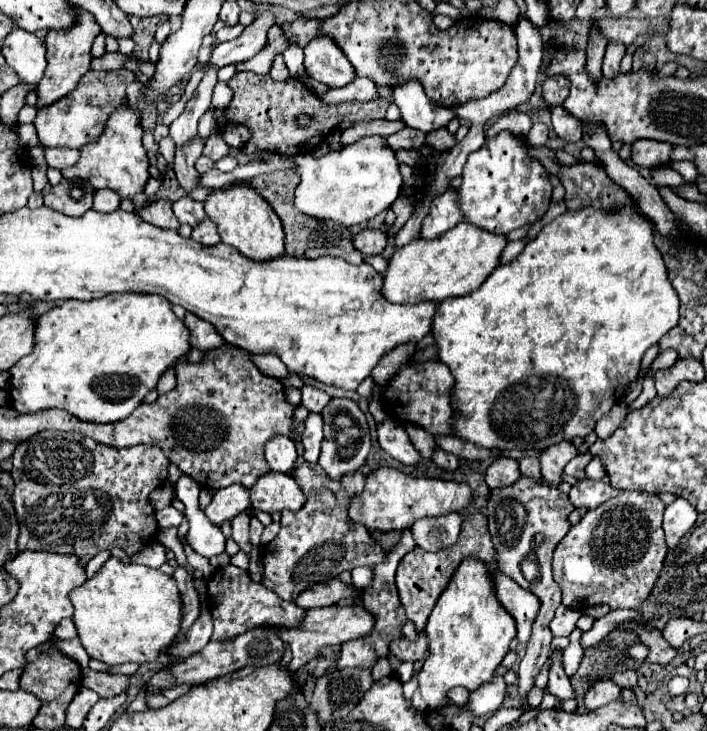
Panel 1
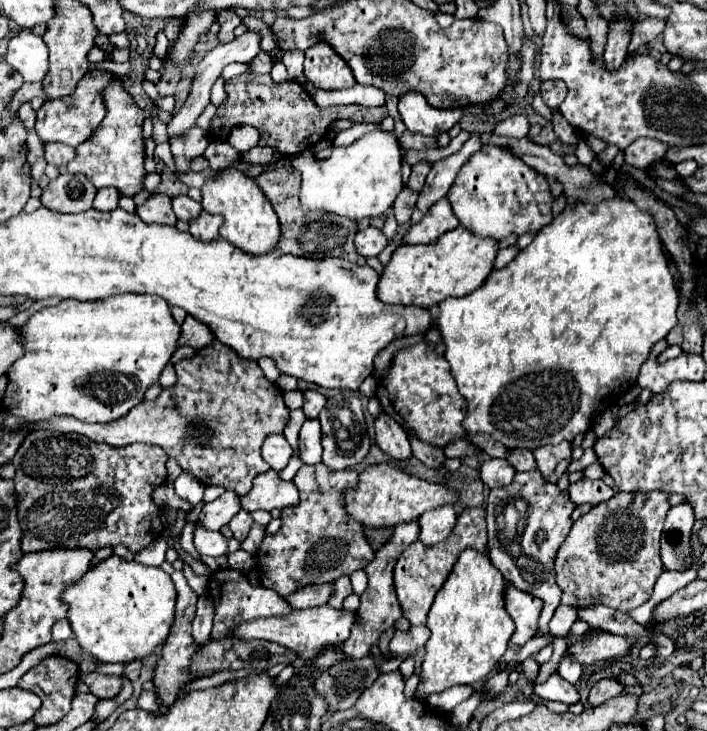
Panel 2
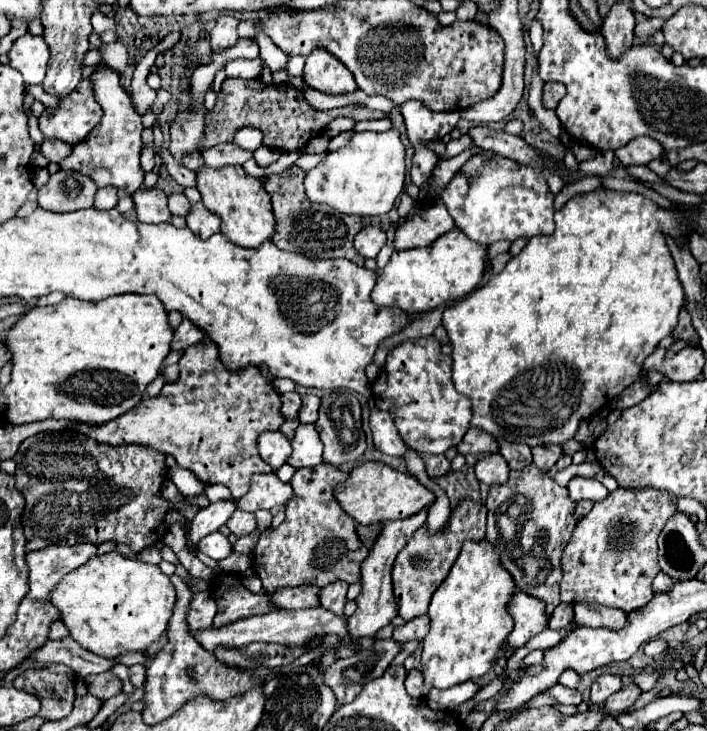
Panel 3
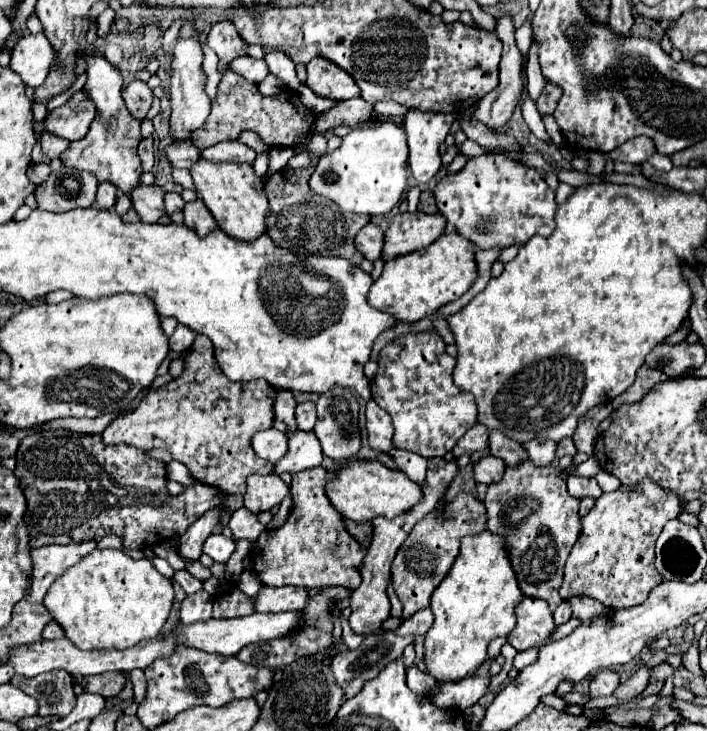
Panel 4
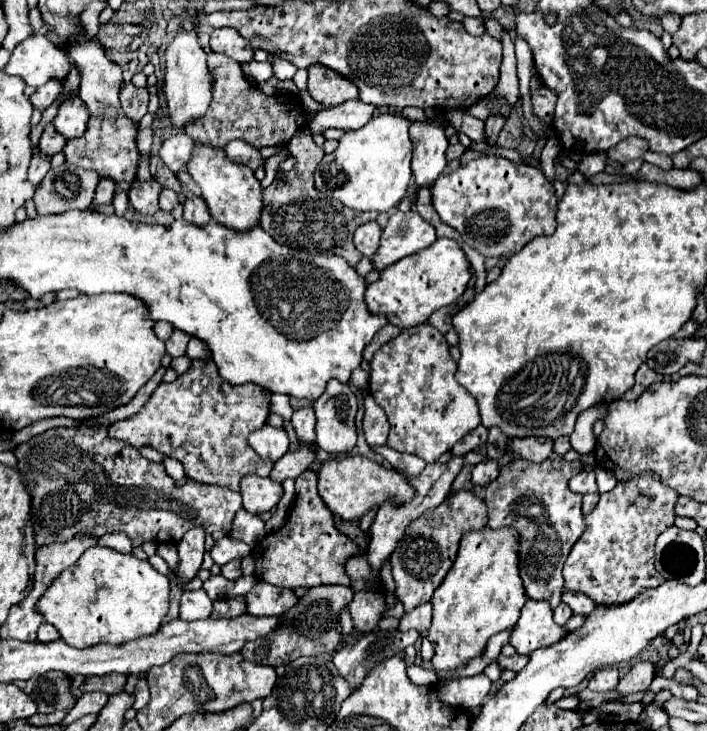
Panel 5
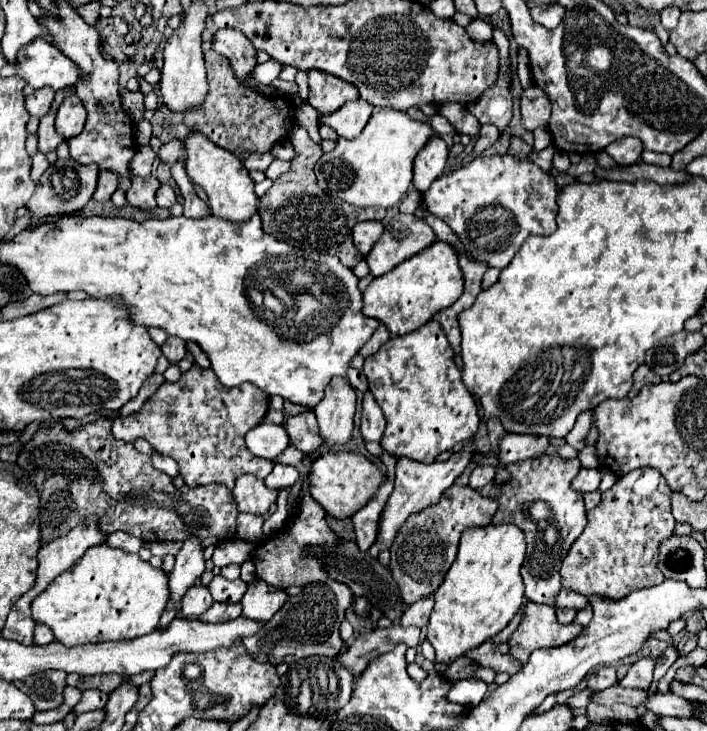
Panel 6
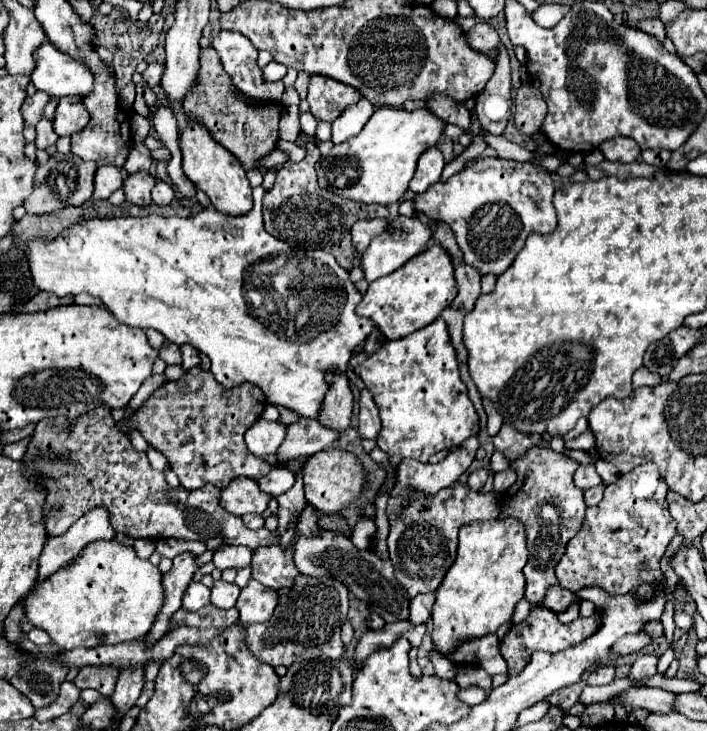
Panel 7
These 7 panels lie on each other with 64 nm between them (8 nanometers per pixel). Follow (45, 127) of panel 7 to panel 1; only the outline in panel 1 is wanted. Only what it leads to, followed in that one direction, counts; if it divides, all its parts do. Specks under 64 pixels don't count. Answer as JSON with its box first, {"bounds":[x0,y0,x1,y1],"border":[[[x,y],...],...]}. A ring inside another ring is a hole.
{"bounds":[46,148,80,170],"border":[[[48,148],[46,150],[46,162],[52,168],[64,170],[74,166],[80,160],[80,150],[72,150],[72,148]]]}

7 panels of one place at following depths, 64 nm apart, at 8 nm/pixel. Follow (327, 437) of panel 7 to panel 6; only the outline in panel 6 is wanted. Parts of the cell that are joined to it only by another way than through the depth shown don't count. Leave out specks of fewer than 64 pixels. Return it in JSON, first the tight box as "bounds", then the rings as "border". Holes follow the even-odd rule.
{"bounds":[288,410,322,454],"border":[[[312,410],[304,414],[296,414],[288,418],[288,436],[298,450],[304,454],[312,454],[322,442],[318,436],[318,424]]]}

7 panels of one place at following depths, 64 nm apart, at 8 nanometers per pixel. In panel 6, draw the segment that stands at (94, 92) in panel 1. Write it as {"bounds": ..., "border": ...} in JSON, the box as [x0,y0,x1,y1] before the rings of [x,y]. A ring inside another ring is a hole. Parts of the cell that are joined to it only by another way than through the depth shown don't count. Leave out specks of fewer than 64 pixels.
{"bounds":[56,94,86,138],"border":[[[76,94],[68,96],[56,114],[56,132],[62,134],[64,138],[74,138],[84,130],[84,122],[86,108],[82,100]]]}

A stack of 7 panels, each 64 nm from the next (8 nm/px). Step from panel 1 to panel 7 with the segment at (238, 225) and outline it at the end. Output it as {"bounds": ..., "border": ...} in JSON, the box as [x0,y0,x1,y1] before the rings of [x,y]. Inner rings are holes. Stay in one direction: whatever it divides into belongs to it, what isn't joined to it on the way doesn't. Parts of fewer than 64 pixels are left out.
{"bounds":[180,122,252,216],"border":[[[188,122],[180,136],[182,148],[182,168],[184,174],[196,184],[196,188],[204,190],[212,202],[212,206],[228,216],[244,216],[252,210],[252,186],[246,178],[246,170],[240,160],[224,150],[214,138],[210,138],[208,130],[196,122]]]}

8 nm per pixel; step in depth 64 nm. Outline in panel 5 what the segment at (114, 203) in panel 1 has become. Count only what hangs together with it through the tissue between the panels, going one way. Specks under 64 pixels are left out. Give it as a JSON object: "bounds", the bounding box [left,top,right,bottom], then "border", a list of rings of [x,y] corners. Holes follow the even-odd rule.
{"bounds":[94,178,116,206],"border":[[[108,178],[100,180],[100,184],[98,184],[98,188],[95,191],[94,204],[96,206],[100,206],[100,204],[112,204],[114,190],[116,190],[116,182],[108,182]]]}

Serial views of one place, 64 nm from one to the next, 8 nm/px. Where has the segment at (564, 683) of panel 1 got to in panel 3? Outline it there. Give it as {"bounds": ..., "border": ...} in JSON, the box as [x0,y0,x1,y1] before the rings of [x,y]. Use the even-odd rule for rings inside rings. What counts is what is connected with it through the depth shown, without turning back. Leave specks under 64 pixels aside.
{"bounds":[542,684,582,706],"border":[[[554,684],[554,686],[550,686],[548,690],[544,690],[542,694],[554,698],[554,700],[560,702],[560,704],[574,704],[574,706],[578,706],[578,704],[582,702],[582,694],[580,694],[578,690],[566,688],[566,686],[562,686],[562,684]]]}

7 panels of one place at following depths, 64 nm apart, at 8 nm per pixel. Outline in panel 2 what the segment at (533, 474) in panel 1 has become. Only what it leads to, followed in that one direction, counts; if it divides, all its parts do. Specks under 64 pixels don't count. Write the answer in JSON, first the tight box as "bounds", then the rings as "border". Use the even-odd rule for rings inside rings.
{"bounds":[508,448,536,472],"border":[[[516,448],[512,450],[512,454],[508,456],[508,462],[512,462],[512,466],[516,466],[518,472],[530,472],[536,470],[536,460],[534,454],[526,448]]]}

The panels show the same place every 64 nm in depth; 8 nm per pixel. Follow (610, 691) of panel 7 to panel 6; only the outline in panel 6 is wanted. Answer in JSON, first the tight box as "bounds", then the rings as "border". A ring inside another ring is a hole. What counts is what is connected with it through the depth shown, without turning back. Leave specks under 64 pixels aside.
{"bounds":[568,688,592,708],"border":[[[588,688],[580,690],[578,694],[574,694],[574,696],[568,698],[568,706],[572,706],[572,708],[586,708],[590,704],[590,694],[592,692]]]}

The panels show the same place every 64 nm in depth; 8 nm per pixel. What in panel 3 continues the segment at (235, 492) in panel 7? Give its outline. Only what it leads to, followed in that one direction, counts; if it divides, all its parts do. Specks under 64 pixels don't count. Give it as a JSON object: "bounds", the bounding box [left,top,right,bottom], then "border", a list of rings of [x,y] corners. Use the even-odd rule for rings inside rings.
{"bounds":[236,472,294,512],"border":[[[276,472],[270,474],[254,474],[250,482],[250,492],[236,500],[240,510],[256,512],[270,510],[274,506],[284,506],[294,498],[294,490],[290,484],[278,480]]]}

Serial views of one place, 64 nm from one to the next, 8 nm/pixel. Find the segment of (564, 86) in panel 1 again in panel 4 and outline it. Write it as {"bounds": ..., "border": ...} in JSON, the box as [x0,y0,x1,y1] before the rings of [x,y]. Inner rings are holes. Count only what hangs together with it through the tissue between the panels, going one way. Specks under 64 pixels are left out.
{"bounds":[536,82,562,114],"border":[[[548,82],[548,84],[544,86],[540,98],[536,100],[538,112],[540,112],[540,114],[552,114],[554,108],[556,108],[556,104],[558,104],[558,100],[560,100],[560,96],[562,96],[562,88],[556,86],[556,84],[552,84],[552,82]]]}

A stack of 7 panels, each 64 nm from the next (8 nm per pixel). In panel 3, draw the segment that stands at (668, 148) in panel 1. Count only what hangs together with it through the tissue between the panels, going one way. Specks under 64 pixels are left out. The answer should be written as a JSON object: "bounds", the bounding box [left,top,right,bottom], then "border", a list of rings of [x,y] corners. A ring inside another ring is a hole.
{"bounds":[616,136,664,166],"border":[[[648,136],[634,138],[632,142],[628,142],[628,146],[616,150],[616,156],[624,166],[646,166],[650,160],[660,158],[662,154],[664,154],[664,148],[660,146],[660,142]]]}

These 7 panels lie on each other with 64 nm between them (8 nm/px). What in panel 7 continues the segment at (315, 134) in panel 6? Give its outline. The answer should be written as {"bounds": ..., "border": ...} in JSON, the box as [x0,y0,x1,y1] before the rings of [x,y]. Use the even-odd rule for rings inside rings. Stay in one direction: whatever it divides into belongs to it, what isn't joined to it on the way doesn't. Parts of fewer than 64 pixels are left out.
{"bounds":[299,111,317,137],"border":[[[310,111],[303,113],[299,116],[299,121],[302,122],[302,130],[312,137],[315,137],[315,130],[317,127],[316,118]]]}

